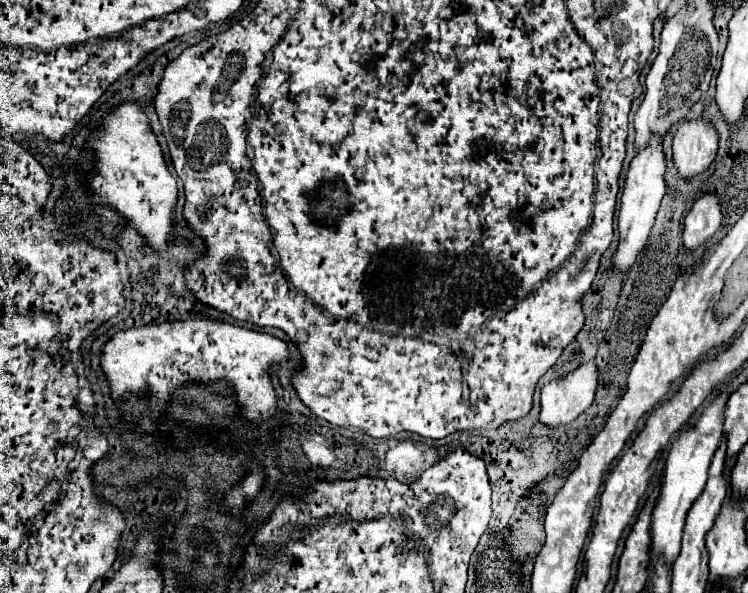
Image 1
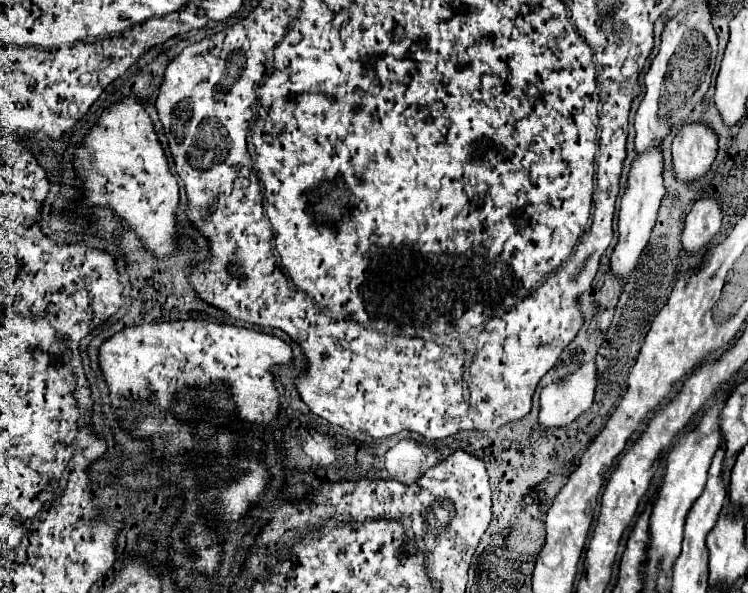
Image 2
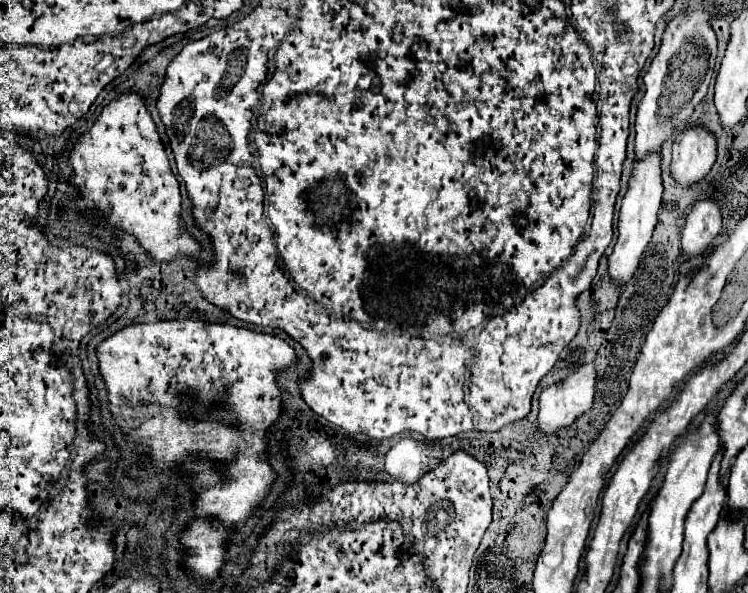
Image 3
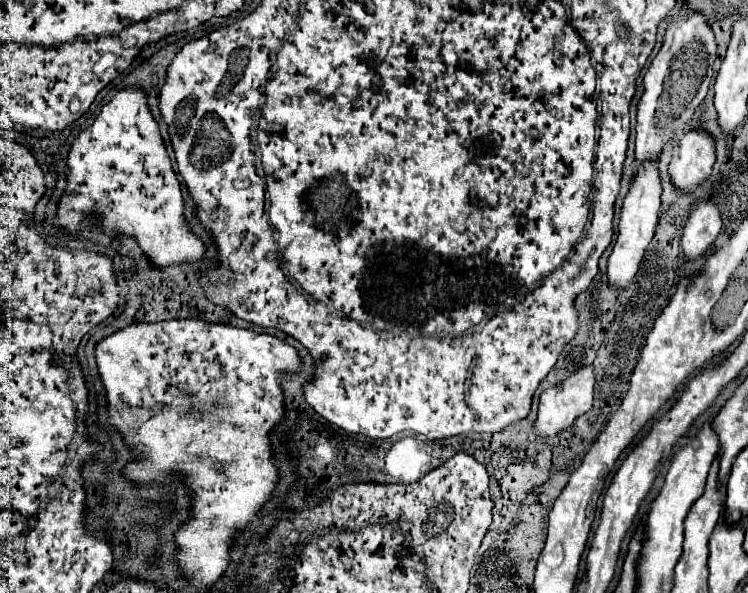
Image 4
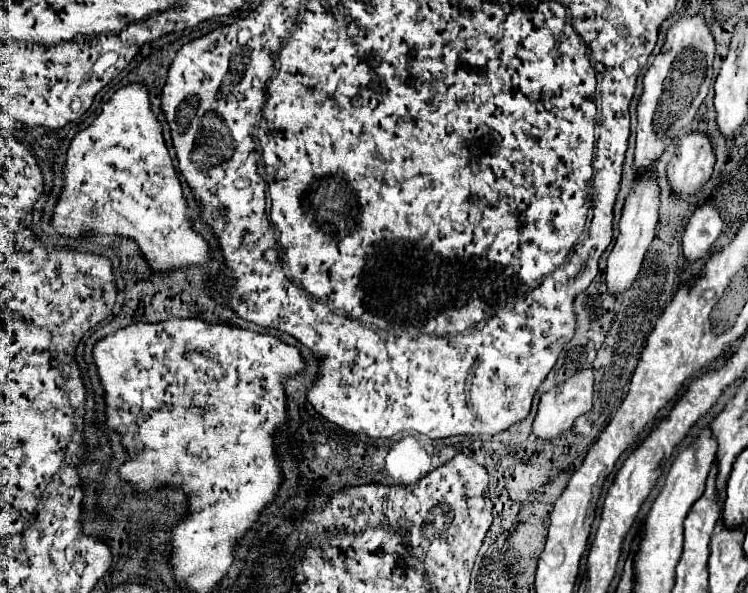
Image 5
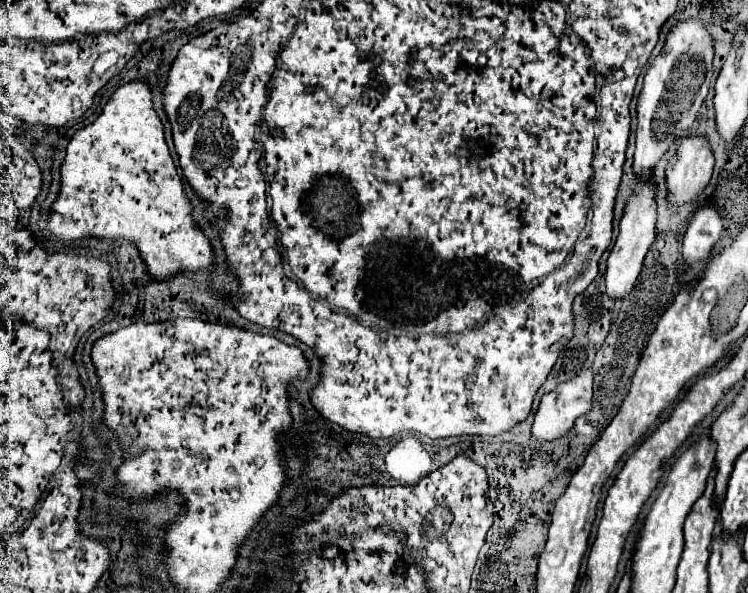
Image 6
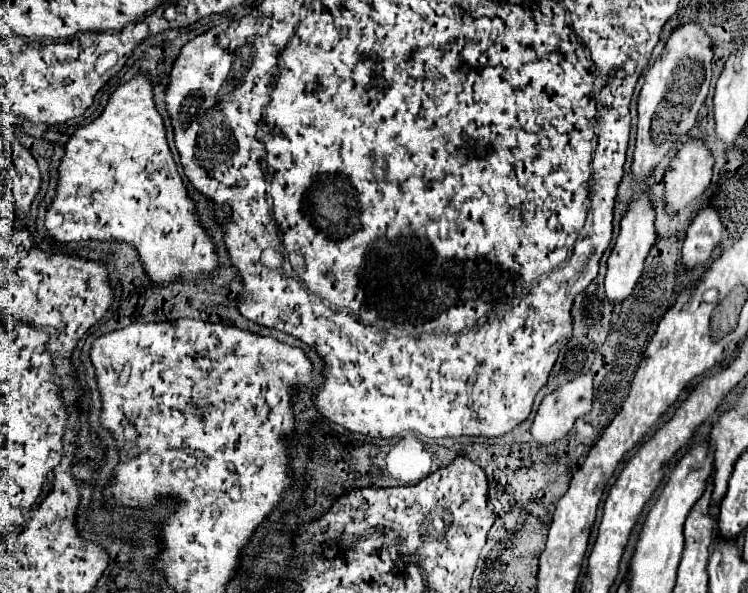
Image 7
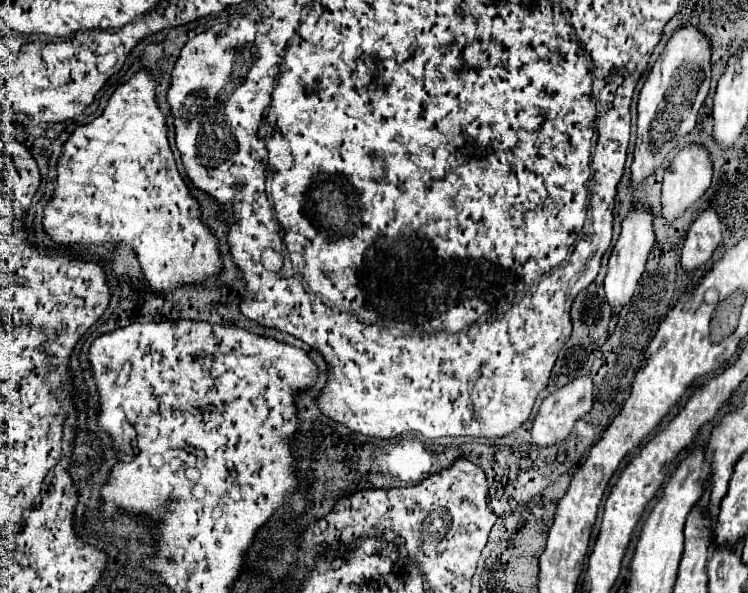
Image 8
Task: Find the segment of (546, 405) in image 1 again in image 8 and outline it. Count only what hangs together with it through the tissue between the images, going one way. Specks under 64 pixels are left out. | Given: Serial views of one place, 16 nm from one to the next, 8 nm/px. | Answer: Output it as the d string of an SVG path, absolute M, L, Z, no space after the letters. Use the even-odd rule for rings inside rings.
M590 376L576 378L570 384L558 388L540 406L540 414L536 416L532 426L532 444L536 448L548 448L548 446L554 446L558 440L566 440L574 422L590 410L592 410L592 378Z

